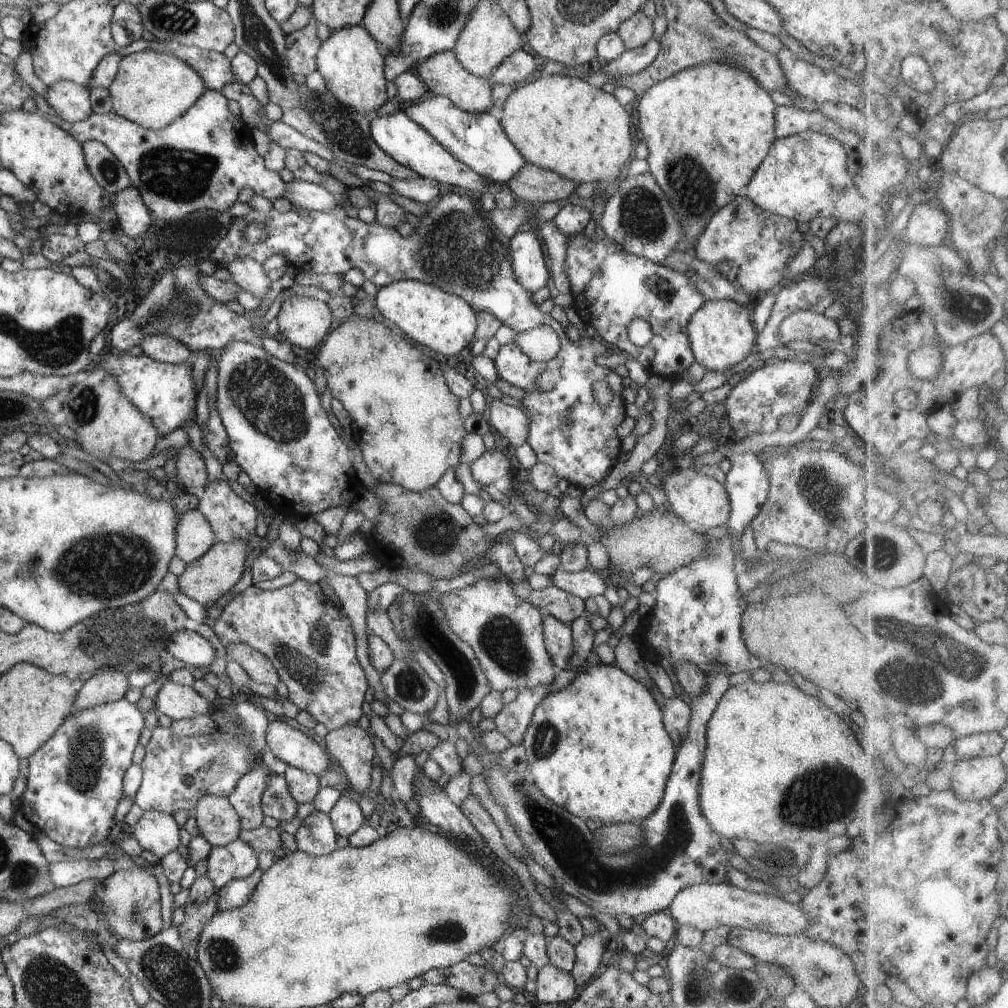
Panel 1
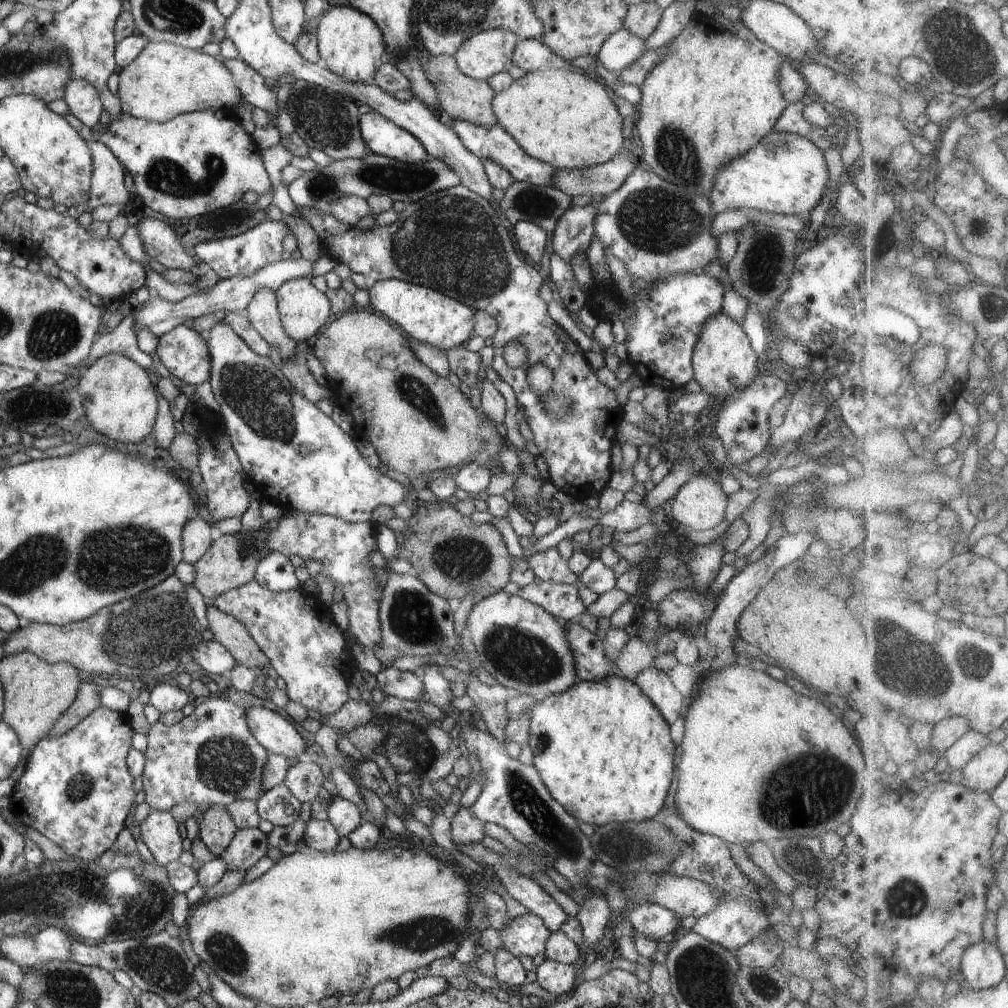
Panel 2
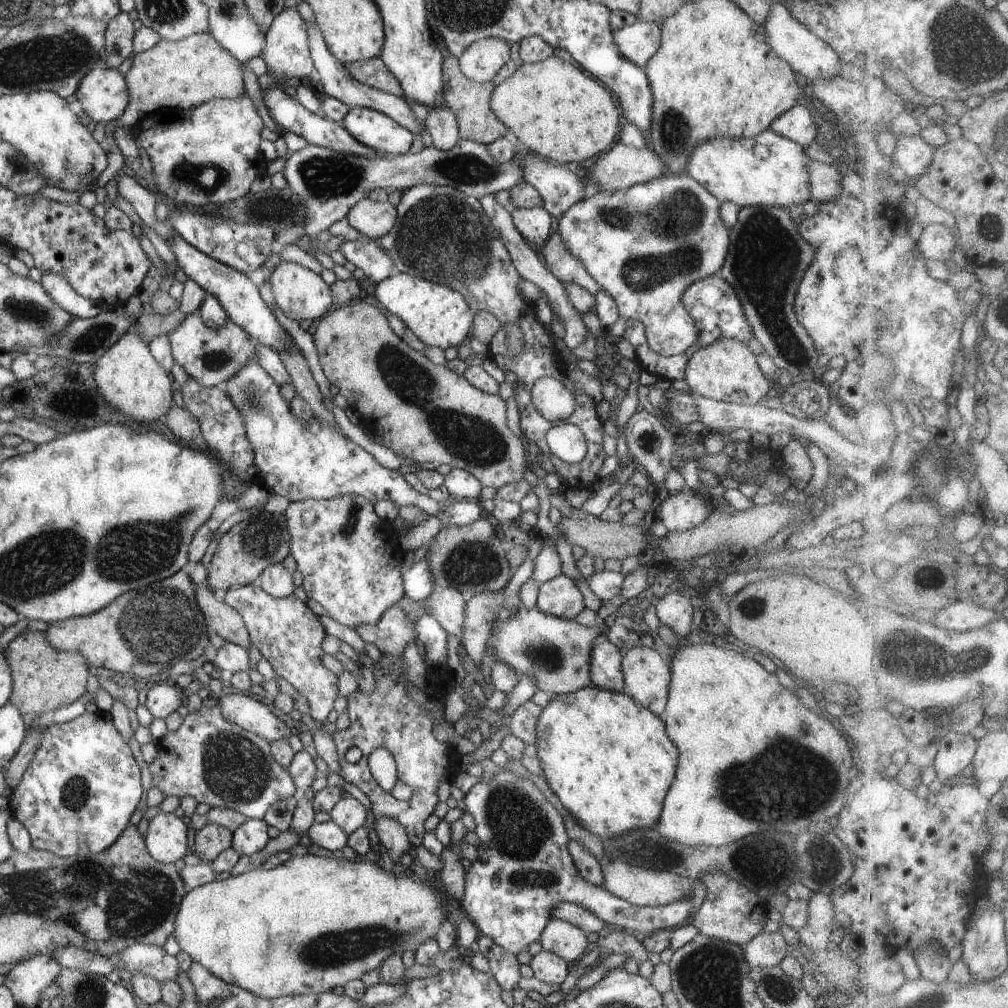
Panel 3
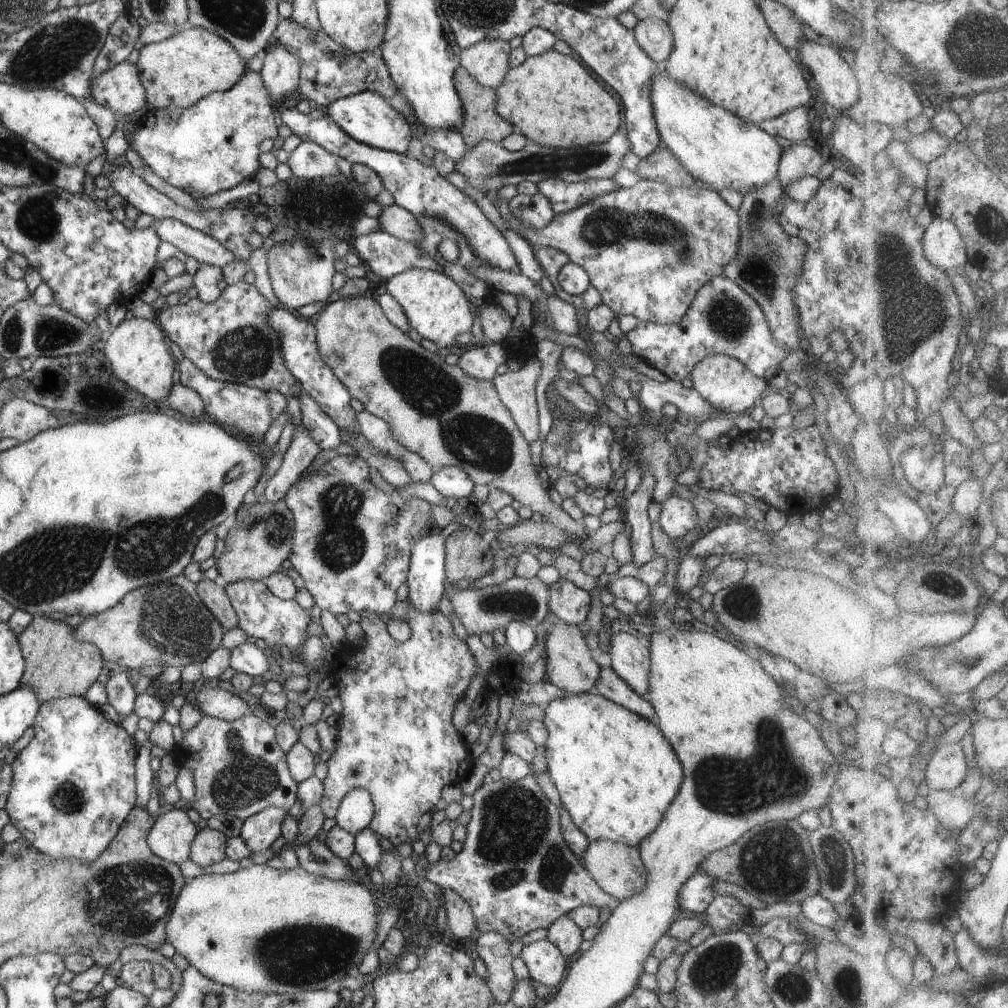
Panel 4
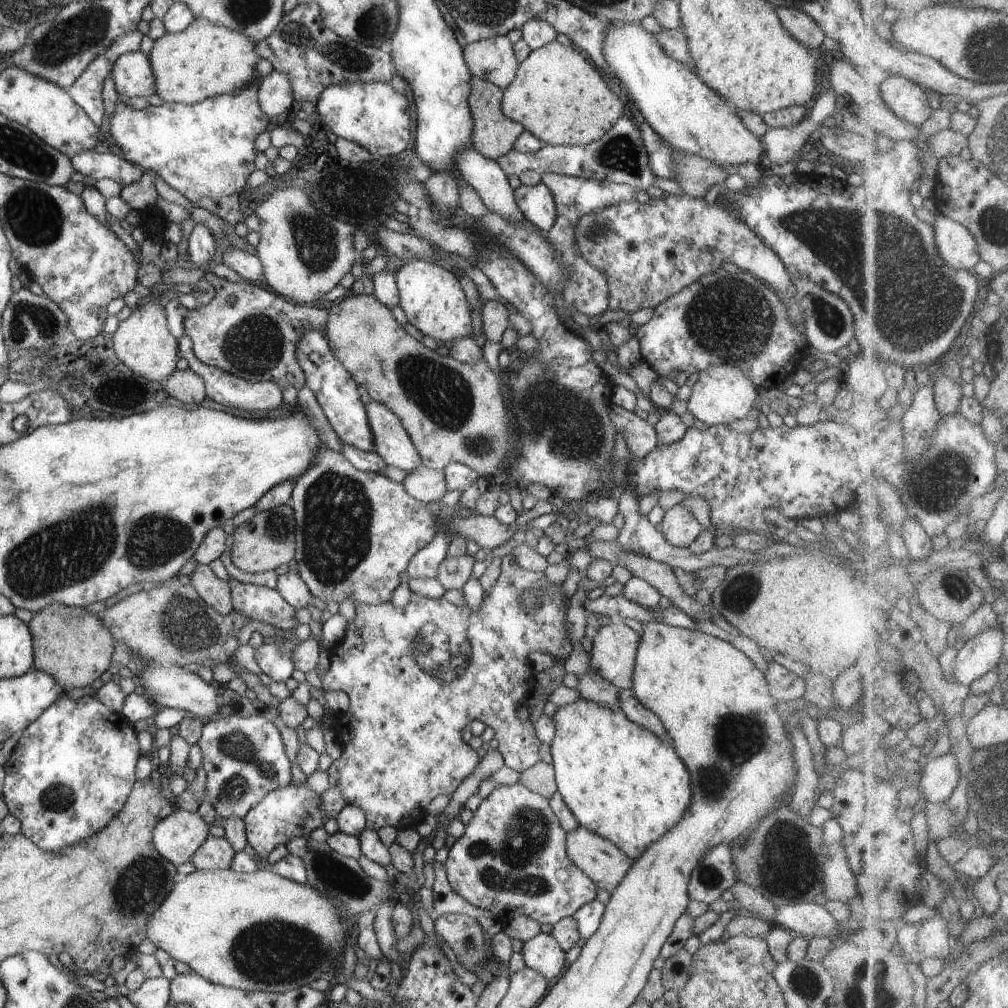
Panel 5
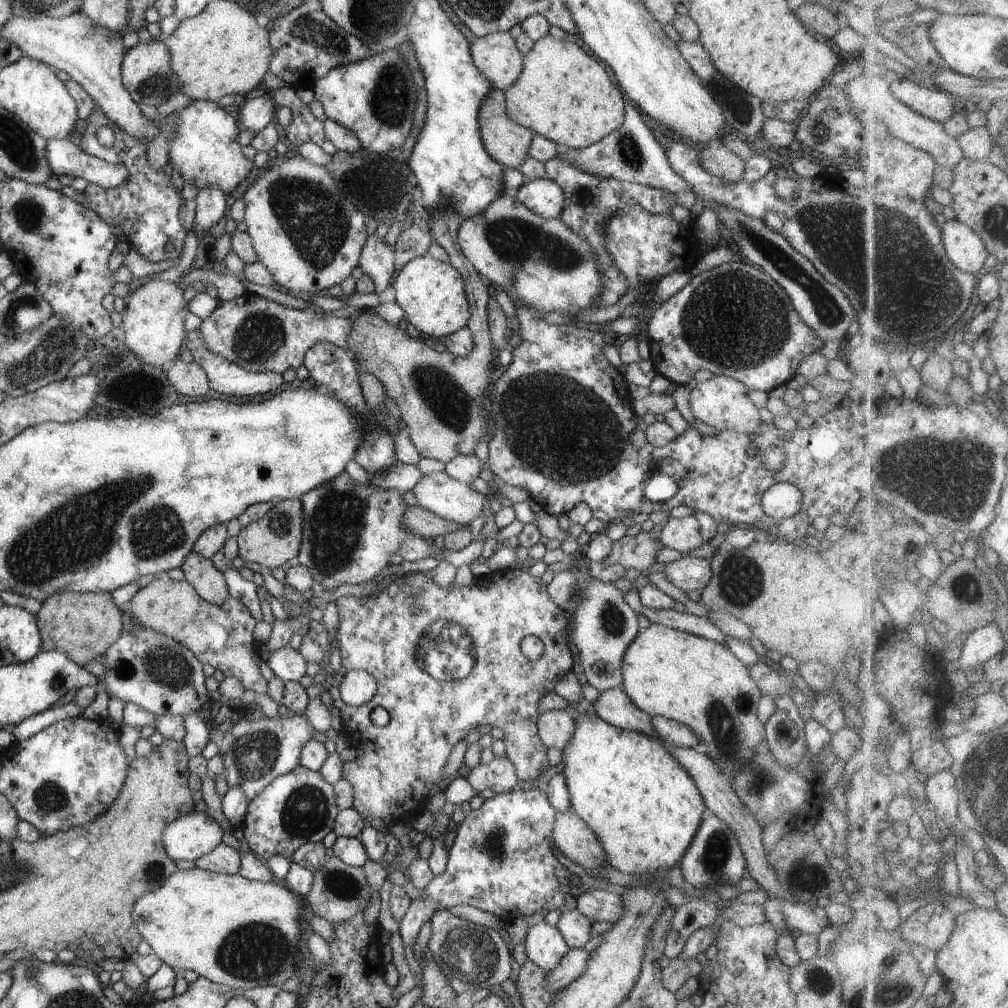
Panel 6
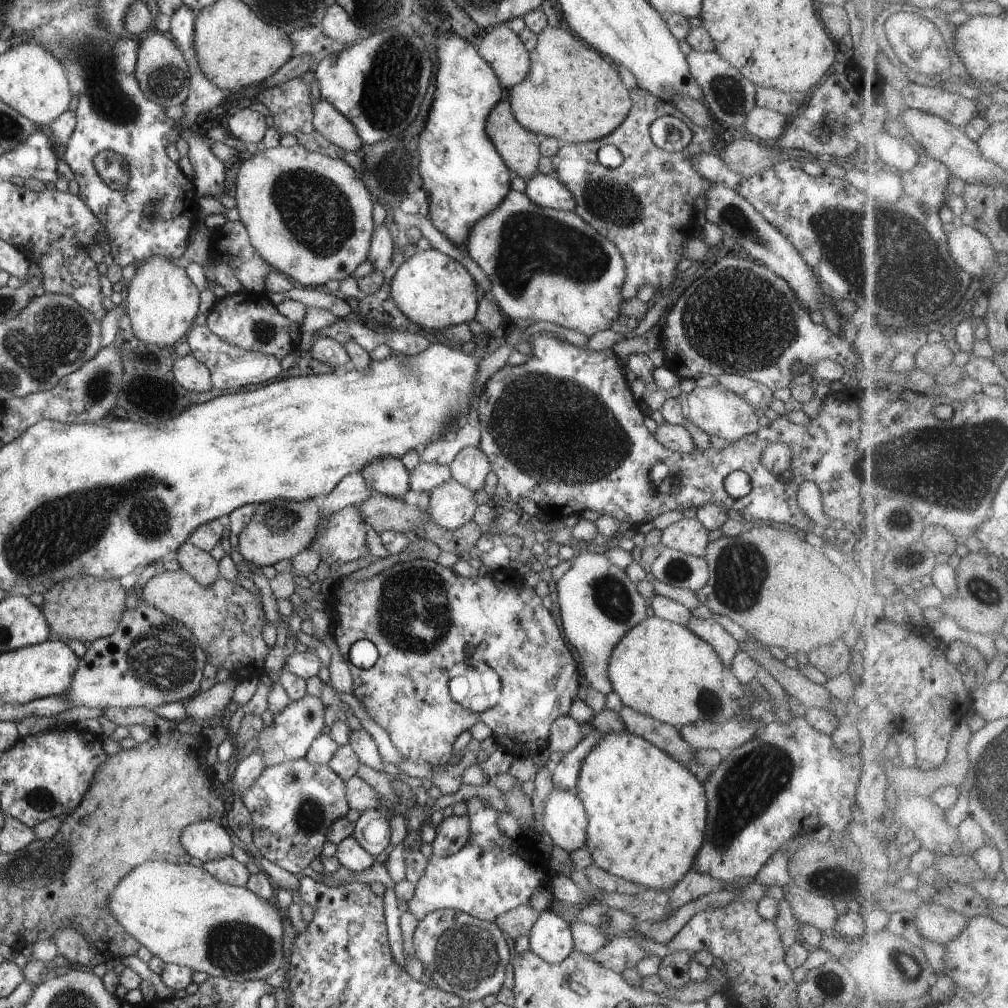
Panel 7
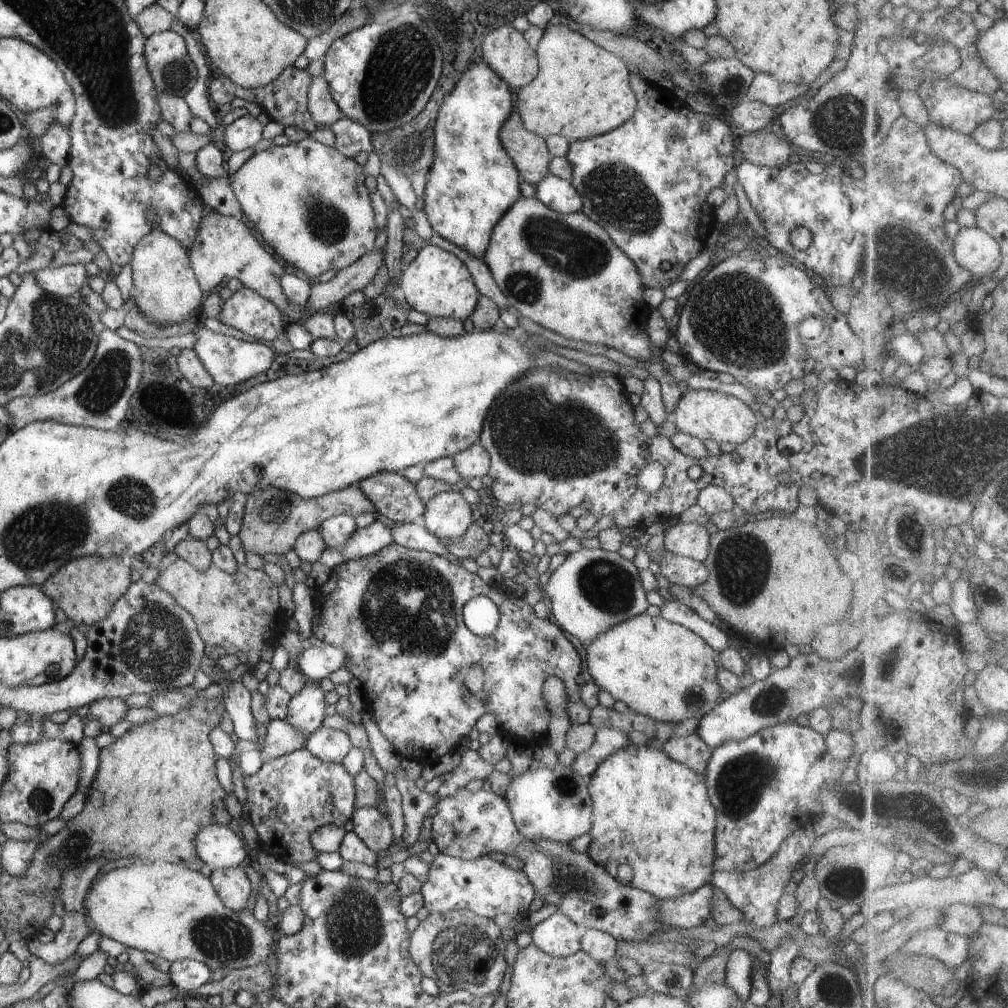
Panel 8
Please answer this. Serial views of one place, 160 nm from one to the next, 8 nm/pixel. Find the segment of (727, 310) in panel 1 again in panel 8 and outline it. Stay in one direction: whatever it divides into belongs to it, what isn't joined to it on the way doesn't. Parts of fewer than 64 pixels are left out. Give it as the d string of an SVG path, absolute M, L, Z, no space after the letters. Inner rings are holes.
M691 390L682 392L671 419L677 431L684 432L694 438L713 440L718 444L746 442L754 434L757 426L755 413L749 407L749 401L739 393L727 395L720 391Z

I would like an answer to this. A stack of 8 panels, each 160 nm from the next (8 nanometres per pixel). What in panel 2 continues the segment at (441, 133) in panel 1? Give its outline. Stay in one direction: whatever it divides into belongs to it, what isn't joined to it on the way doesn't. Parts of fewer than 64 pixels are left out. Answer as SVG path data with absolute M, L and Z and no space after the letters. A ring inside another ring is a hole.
M445 118L446 124L454 131L454 134L462 141L462 144L481 161L490 160L498 163L504 170L510 173L515 181L522 181L534 186L551 186L552 179L557 170L548 163L540 162L522 150L522 147L502 128L498 123L489 127L483 127L462 119Z

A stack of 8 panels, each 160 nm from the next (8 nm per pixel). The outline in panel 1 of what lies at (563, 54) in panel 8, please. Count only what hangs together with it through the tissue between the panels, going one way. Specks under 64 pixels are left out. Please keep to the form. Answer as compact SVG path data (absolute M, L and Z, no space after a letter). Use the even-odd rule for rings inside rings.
M541 73L538 80L525 82L521 88L515 86L499 112L498 119L506 136L525 158L526 163L555 172L578 184L600 183L600 188L594 190L592 199L598 198L635 156L635 150L632 149L634 142L630 134L631 117L626 108L612 93L591 86L584 79Z

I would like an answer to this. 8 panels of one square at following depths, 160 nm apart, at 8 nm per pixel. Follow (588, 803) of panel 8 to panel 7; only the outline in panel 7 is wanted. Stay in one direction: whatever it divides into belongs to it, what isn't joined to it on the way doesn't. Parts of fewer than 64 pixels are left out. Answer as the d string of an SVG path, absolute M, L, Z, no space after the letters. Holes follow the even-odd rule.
M554 786L544 801L543 826L559 847L568 853L586 846L588 814L575 790L562 790Z

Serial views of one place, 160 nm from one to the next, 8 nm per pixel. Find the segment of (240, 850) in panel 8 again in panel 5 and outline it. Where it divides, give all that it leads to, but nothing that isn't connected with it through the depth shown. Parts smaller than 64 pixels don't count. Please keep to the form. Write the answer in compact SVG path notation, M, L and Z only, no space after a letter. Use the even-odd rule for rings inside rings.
M178 809L154 827L153 846L162 858L178 867L191 860L194 851L210 835L209 828L198 812Z

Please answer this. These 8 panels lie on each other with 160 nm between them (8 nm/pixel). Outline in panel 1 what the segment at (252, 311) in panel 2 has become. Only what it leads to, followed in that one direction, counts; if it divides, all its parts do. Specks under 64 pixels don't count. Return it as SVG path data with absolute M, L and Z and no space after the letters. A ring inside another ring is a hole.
M236 257L227 264L226 268L232 276L232 281L241 286L244 291L251 292L261 298L261 301L270 290L272 282L257 260L248 257Z

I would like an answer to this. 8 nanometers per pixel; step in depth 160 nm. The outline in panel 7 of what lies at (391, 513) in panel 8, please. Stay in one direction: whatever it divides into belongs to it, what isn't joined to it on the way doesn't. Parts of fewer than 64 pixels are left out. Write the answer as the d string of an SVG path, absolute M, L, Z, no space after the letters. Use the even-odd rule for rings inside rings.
M380 458L370 464L366 464L361 471L362 477L366 484L374 490L376 494L390 496L390 498L400 498L405 500L405 495L410 489L410 474L404 464L398 458Z

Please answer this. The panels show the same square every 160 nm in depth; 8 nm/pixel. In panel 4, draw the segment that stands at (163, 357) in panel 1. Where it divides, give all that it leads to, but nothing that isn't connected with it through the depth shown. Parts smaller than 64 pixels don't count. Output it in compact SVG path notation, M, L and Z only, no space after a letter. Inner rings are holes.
M242 280L226 286L220 298L212 304L192 298L186 304L162 306L158 308L155 320L168 341L174 342L182 354L211 380L264 391L278 390L285 397L295 397L302 392L302 386L284 364L282 338L266 320L270 310L276 310L274 304L268 302L254 285Z

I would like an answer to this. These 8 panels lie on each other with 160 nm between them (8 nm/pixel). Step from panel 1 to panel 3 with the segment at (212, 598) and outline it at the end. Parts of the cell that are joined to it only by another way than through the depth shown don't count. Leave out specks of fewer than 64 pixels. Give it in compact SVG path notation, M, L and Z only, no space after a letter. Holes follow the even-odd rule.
M260 512L252 516L250 520L244 520L236 524L226 532L218 542L218 548L212 556L212 560L206 566L208 570L208 587L218 600L223 600L225 593L232 587L247 586L257 583L262 572L266 568L276 564L282 564L290 555L290 540L288 534L288 522L284 514L270 514Z

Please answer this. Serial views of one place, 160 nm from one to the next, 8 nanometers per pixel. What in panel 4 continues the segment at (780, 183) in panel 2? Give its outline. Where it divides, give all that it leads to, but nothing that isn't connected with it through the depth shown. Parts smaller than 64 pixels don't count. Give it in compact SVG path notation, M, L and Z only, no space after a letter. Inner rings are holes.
M659 62L658 68L659 73L653 80L651 90L654 120L657 122L656 126L660 133L662 146L672 152L688 173L702 185L715 191L731 188L742 196L750 189L761 189L776 180L783 147L773 136L762 130L759 125L743 121L739 116L712 104L704 97L699 97L683 84L668 77L665 62Z

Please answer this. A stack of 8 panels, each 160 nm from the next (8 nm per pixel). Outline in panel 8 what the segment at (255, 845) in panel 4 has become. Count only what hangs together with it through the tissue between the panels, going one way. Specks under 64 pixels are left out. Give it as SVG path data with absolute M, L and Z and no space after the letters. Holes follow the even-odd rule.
M305 748L297 749L296 751L290 752L289 754L284 754L279 758L272 758L271 760L264 761L262 768L260 768L260 770L258 770L254 776L245 775L244 786L246 787L246 792L248 793L248 798L246 798L248 801L248 816L251 824L256 830L256 834L258 834L259 849L261 850L264 848L263 853L267 853L269 855L272 855L274 850L278 850L278 852L274 852L274 856L277 856L277 858L285 863L289 868L292 867L292 865L298 864L298 862L308 862L312 860L313 857L317 859L319 854L316 852L316 850L314 850L314 848L312 848L312 846L310 846L310 834L312 834L316 828L320 828L320 826L323 825L330 824L344 827L347 822L352 819L356 808L356 788L354 785L354 776L352 776L352 774L350 774L350 772L346 770L341 763L330 763L320 760L320 758L316 758L316 756L313 756ZM272 802L280 802L280 810L276 810L276 808L272 810ZM266 810L272 810L272 812L268 812L268 814L266 814ZM264 834L266 834L266 836L264 836ZM270 834L272 834L272 836L270 836ZM274 846L278 846L278 848L274 848Z

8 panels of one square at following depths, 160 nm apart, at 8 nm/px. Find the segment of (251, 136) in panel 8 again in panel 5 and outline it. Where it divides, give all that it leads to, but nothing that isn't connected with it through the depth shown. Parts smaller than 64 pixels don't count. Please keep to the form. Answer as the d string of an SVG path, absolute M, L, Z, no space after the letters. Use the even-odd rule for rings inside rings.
M274 69L265 77L259 77L258 83L258 102L264 114L285 119L291 113L291 104L295 100L290 77Z

